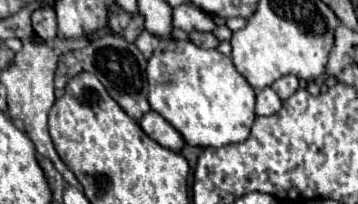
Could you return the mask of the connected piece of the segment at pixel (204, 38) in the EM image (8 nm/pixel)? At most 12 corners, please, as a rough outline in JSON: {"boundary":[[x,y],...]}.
{"boundary":[[189,33],[197,47],[219,47],[213,33]]}

